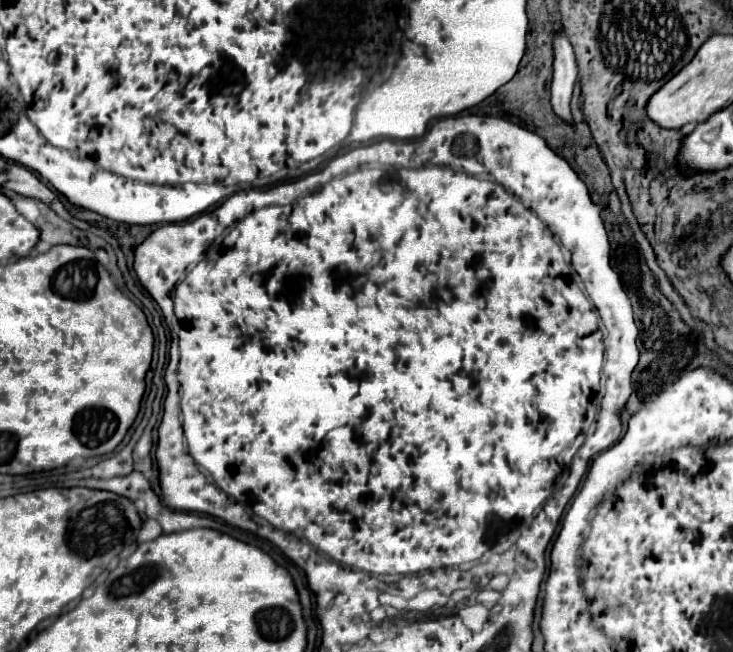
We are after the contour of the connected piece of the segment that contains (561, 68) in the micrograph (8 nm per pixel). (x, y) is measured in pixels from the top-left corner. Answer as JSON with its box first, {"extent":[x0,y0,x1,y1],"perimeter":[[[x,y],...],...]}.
{"extent":[551,33,577,127],"perimeter":[[[561,33],[555,35],[553,47],[555,47],[555,61],[553,61],[553,83],[551,83],[551,107],[557,117],[561,117],[565,123],[573,127],[575,121],[569,103],[573,85],[577,81],[577,63],[569,39],[563,37]]]}

